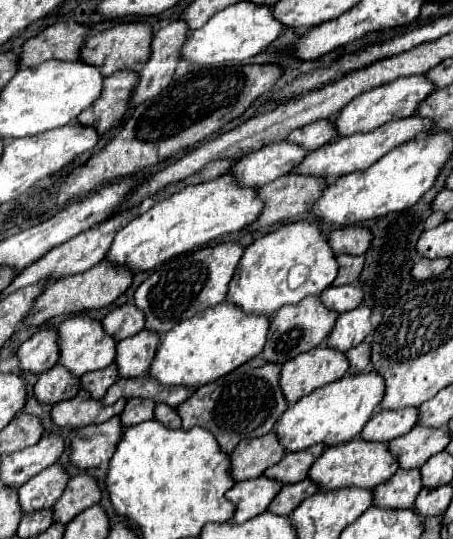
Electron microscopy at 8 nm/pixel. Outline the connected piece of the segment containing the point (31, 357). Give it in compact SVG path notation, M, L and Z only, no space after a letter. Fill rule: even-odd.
M40 329L28 341L24 341L16 353L20 365L20 373L40 375L56 365L58 361L58 345L54 329Z

